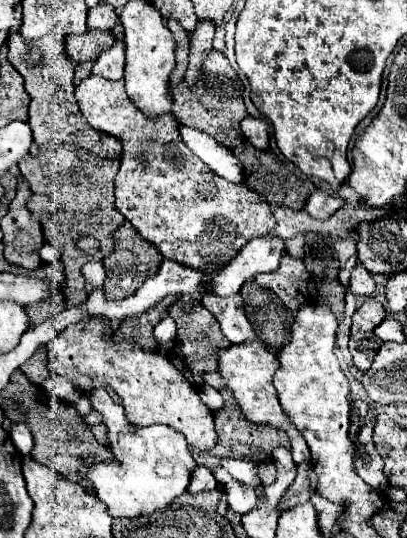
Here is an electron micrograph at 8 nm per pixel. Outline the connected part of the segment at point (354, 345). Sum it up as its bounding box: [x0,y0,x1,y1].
[350,298,386,370]

